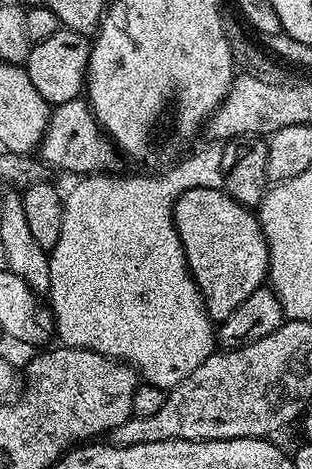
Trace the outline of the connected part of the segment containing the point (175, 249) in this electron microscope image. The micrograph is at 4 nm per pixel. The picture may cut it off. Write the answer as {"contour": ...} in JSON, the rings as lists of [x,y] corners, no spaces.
{"contour":[[[206,141],[206,144],[199,151],[192,151],[181,161],[167,166],[161,173],[142,173],[146,175],[140,175],[132,179],[129,179],[126,175],[118,175],[119,173],[91,173],[79,178],[75,182],[78,184],[70,192],[68,190],[65,192],[62,205],[60,241],[56,241],[54,248],[48,252],[50,257],[48,306],[54,312],[54,329],[57,338],[67,347],[88,349],[101,355],[108,355],[112,359],[128,361],[145,382],[163,389],[180,385],[180,381],[184,381],[184,377],[188,377],[193,371],[200,369],[200,365],[204,365],[206,358],[214,354],[216,350],[216,327],[210,318],[210,314],[206,311],[202,294],[186,260],[186,254],[174,224],[174,206],[178,198],[188,189],[196,189],[197,187],[200,189],[219,189],[222,187],[224,146],[218,141]]]}

